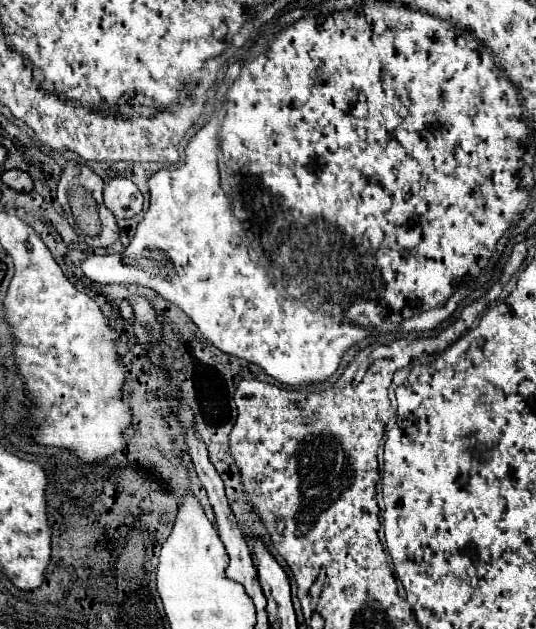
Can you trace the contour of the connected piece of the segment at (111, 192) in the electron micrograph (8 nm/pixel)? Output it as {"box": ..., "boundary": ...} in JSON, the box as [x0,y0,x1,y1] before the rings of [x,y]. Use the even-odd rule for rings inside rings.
{"box":[105,177,143,219],"boundary":[[[115,177],[105,185],[105,205],[113,211],[117,219],[129,219],[141,213],[143,195],[133,181],[125,177]]]}

